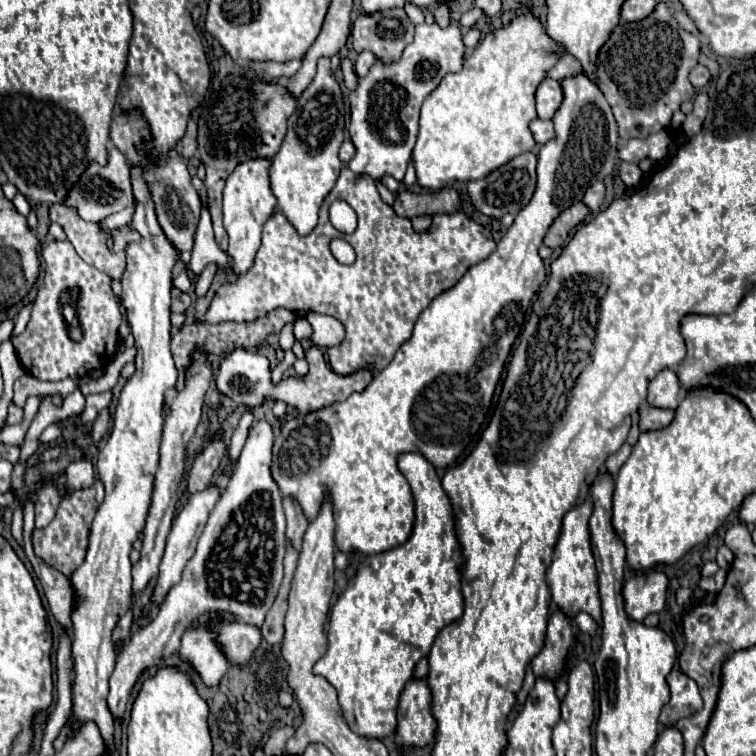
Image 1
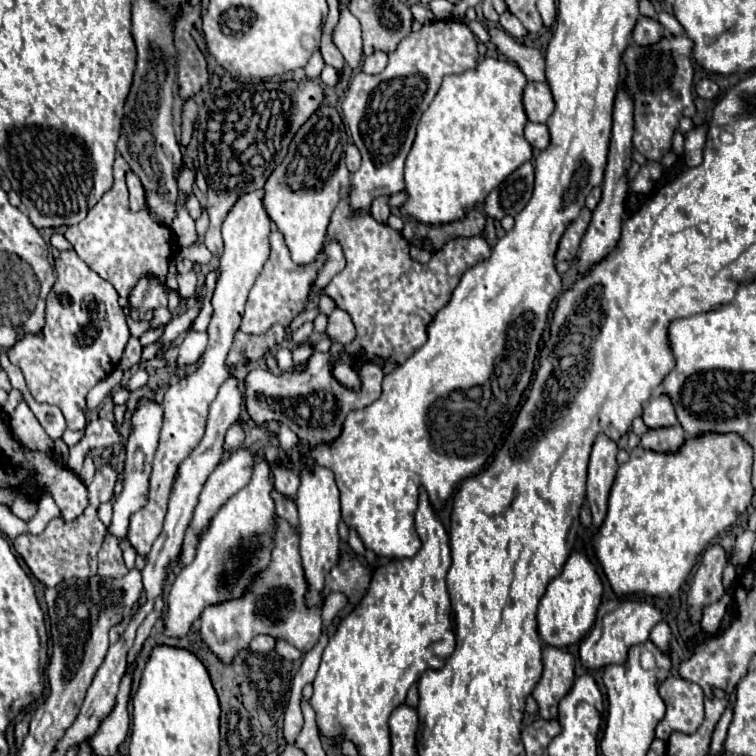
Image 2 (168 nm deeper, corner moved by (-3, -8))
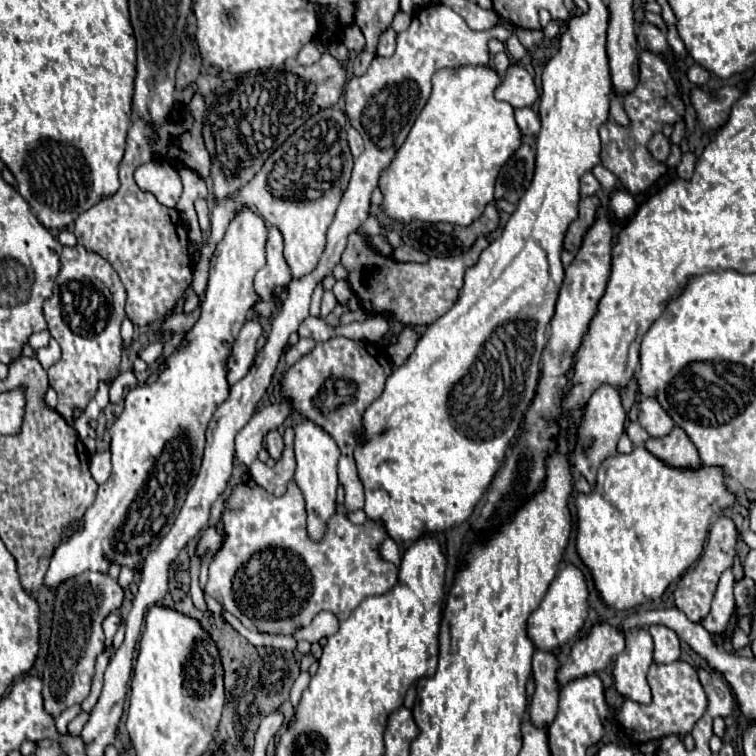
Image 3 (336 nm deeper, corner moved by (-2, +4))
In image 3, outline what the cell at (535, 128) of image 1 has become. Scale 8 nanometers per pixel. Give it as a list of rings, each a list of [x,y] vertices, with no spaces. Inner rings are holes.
[[[517,108],[515,110],[515,120],[517,120],[517,126],[519,126],[521,134],[535,136],[541,130],[539,116],[531,108]]]

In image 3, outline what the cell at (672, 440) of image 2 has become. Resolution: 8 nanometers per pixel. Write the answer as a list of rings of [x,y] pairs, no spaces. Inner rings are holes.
[[[675,426],[665,438],[649,438],[645,448],[671,468],[701,468],[695,446],[679,426]]]

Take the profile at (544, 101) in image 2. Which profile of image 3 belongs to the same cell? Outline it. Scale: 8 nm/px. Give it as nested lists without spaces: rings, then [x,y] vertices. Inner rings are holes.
[[[511,64],[503,74],[501,84],[495,88],[495,98],[509,102],[513,108],[525,108],[533,106],[539,100],[539,92],[529,72],[521,66]]]

